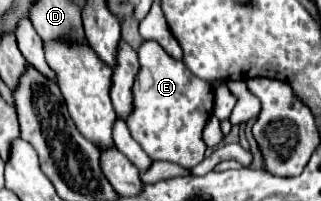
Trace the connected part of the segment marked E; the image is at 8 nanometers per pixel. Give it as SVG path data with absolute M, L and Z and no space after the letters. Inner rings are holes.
M144 40L138 48L140 70L132 88L132 112L126 120L132 138L142 144L152 160L166 160L182 168L202 162L206 144L202 130L212 116L214 92L206 80L198 80L184 62L174 60L158 42Z

